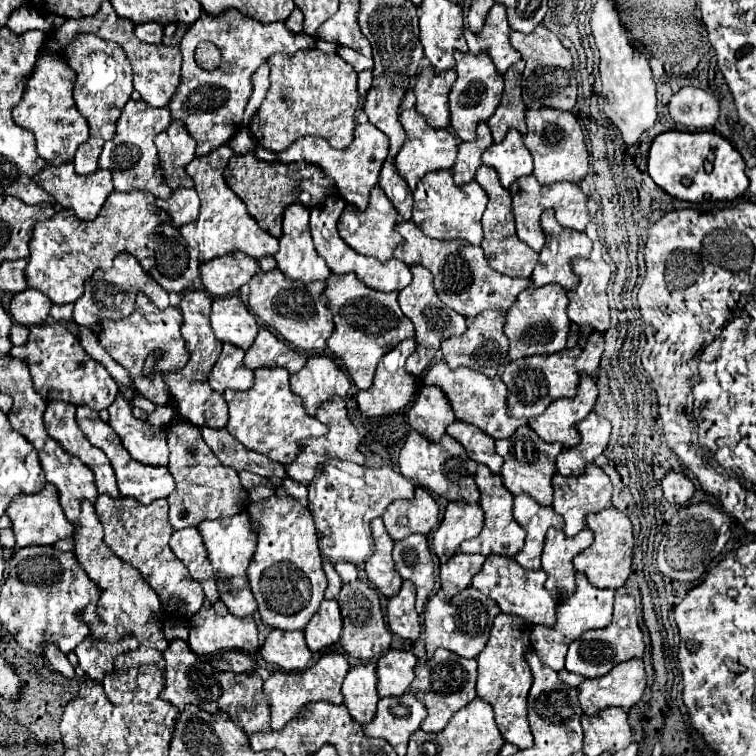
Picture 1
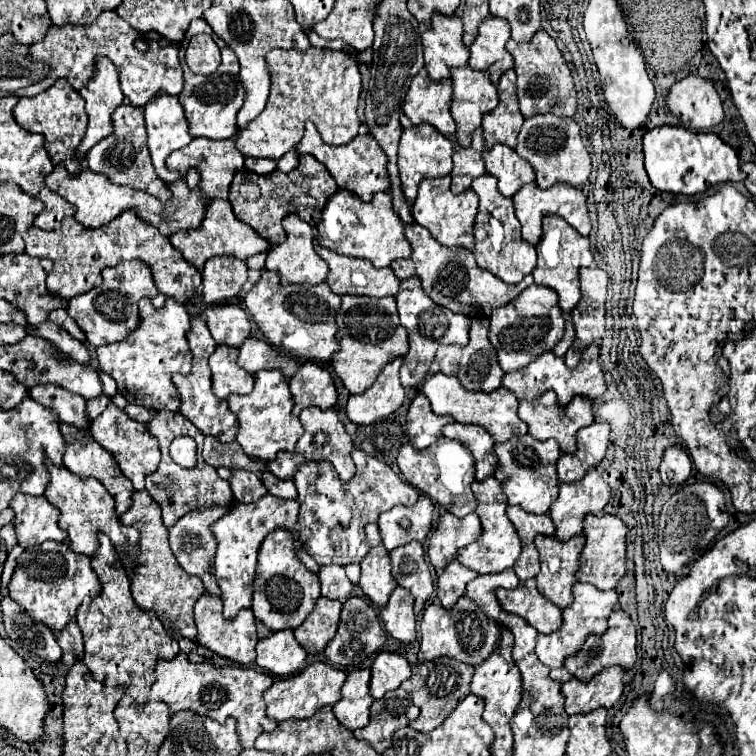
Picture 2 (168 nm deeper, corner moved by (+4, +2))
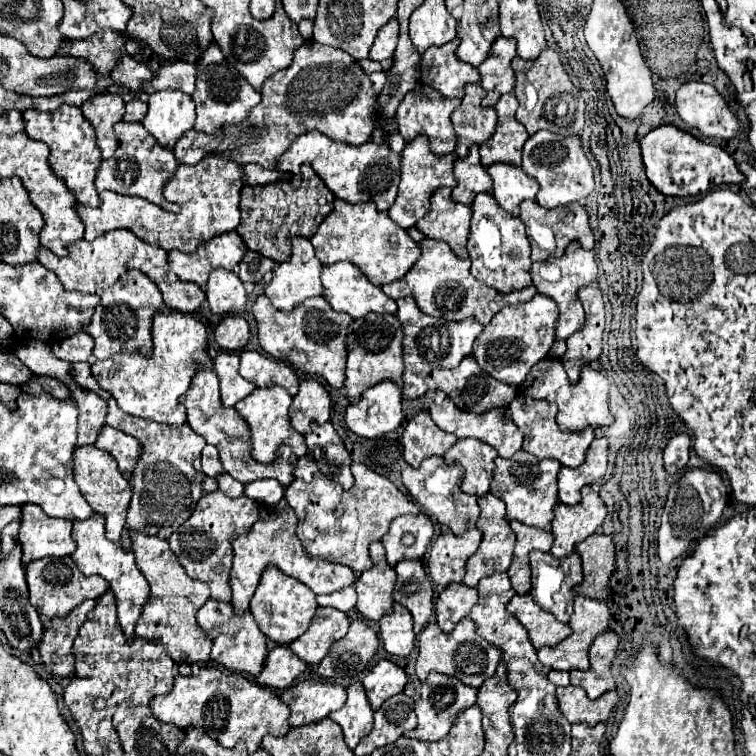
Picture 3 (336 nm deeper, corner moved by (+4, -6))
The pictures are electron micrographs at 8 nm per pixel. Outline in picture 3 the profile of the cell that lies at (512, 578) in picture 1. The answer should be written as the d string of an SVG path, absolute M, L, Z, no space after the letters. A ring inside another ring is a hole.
M531 593L527 595L515 595L509 605L507 611L511 615L515 615L527 629L529 633L529 641L535 649L539 647L555 647L559 645L563 639L567 639L571 635L571 627L565 623L559 623L549 611L541 609Z

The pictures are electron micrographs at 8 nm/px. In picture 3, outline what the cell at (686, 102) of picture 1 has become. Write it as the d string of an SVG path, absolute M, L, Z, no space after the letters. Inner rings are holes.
M689 81L677 91L677 113L709 139L733 139L739 133L739 119L727 101L709 83Z

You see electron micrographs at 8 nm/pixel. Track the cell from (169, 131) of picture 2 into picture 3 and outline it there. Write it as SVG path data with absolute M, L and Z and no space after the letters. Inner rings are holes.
M157 91L149 97L149 111L143 119L143 127L155 135L165 147L173 147L175 139L193 129L195 105L191 95L183 91Z

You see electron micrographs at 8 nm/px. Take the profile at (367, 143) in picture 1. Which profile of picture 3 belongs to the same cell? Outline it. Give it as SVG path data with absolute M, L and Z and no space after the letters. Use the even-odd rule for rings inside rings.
M309 131L299 135L295 143L277 159L275 169L279 173L295 173L303 163L309 163L313 171L333 191L333 195L347 203L375 201L379 205L379 211L387 211L397 197L397 185L401 179L401 155L393 153L385 145L363 143L353 147L327 139L319 131Z

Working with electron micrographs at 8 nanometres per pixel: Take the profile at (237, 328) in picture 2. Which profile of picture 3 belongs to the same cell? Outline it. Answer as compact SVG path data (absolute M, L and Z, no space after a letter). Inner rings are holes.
M227 315L215 331L215 341L221 349L241 351L249 341L249 323L241 315Z

